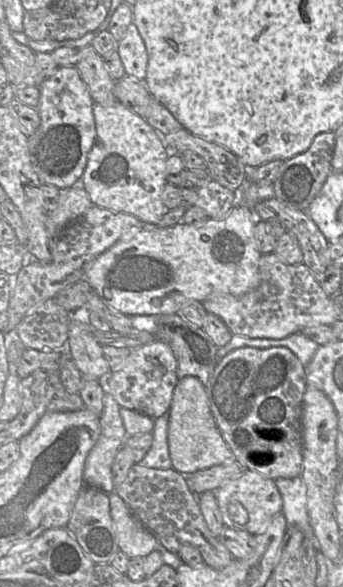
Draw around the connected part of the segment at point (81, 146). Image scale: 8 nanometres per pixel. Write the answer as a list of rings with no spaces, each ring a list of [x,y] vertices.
[[[59,67],[38,86],[40,99],[37,110],[40,125],[28,136],[28,145],[35,172],[42,184],[67,189],[81,182],[88,154],[96,140],[93,99],[76,67]]]

